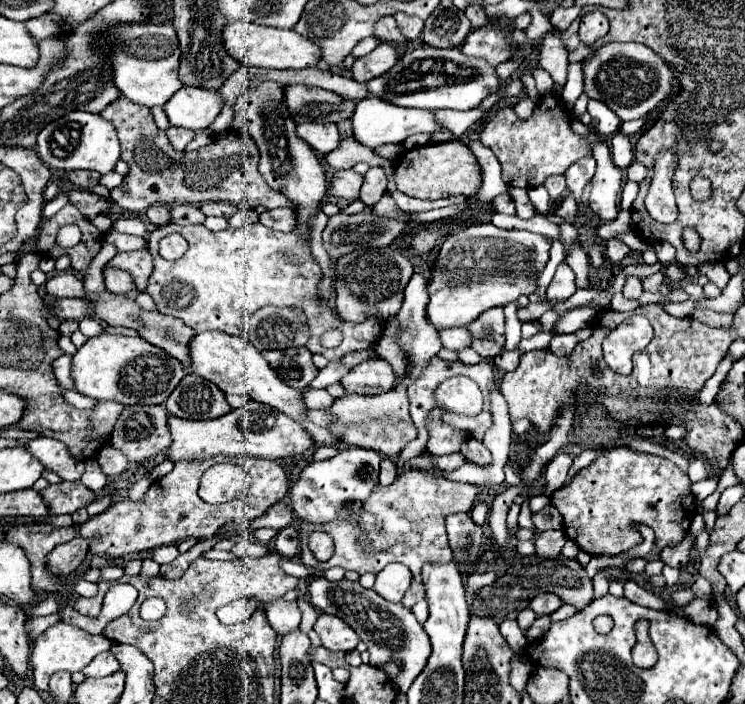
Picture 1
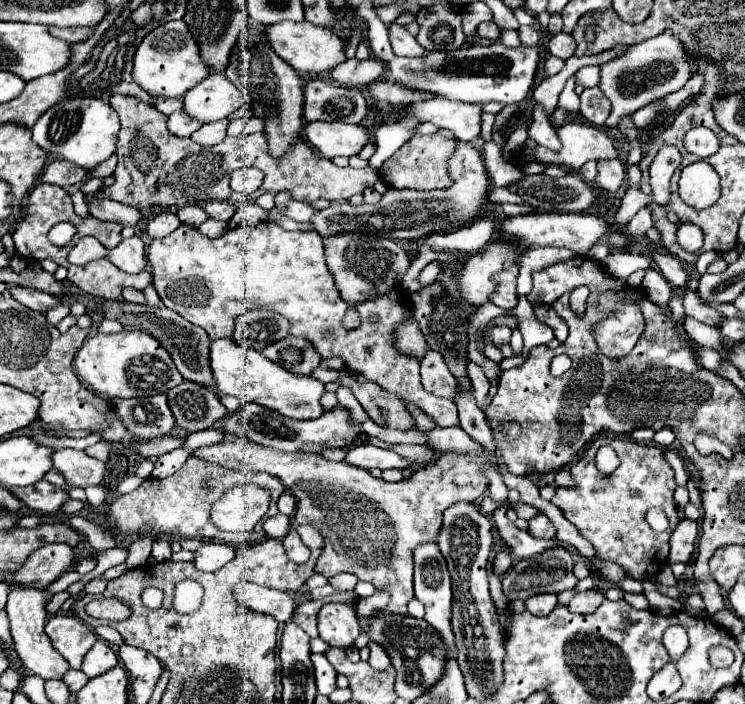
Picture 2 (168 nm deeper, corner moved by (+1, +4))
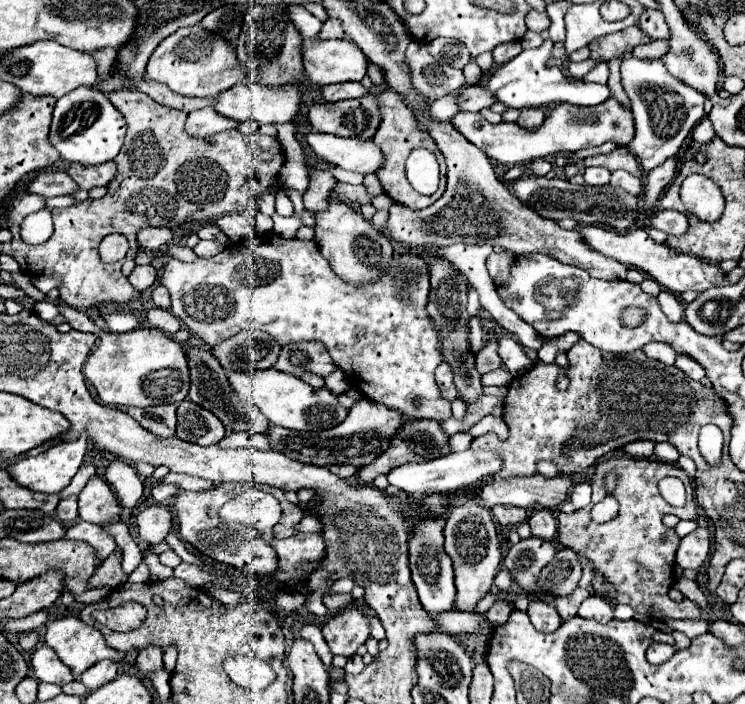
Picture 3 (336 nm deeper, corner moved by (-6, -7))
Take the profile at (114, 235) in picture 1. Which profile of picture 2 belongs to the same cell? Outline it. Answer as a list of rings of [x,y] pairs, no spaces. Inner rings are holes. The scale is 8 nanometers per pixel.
[[[137,235],[131,239],[123,239],[115,249],[107,253],[107,259],[119,269],[123,269],[125,273],[139,273],[147,265],[145,245]]]

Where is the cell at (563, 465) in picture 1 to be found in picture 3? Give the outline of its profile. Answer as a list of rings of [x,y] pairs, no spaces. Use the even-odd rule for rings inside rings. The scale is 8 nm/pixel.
[[[582,482],[582,484],[576,484],[570,492],[570,502],[576,506],[576,508],[584,508],[590,504],[590,484],[588,482]]]

